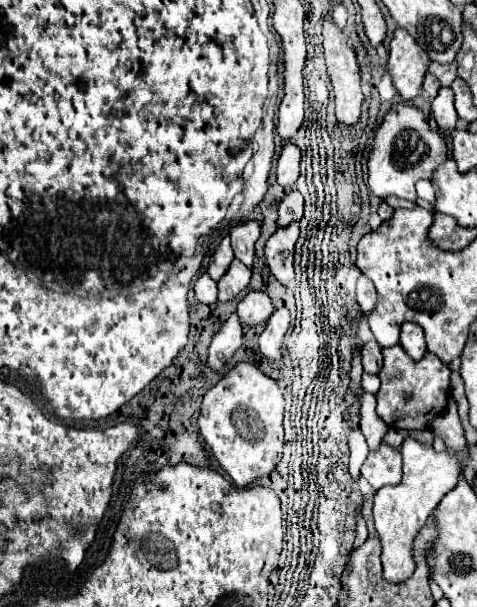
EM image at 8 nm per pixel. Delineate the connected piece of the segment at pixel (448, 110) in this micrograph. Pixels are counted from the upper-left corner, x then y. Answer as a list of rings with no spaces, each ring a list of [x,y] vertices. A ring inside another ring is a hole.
[[[442,87],[438,97],[432,101],[432,115],[438,123],[438,133],[442,135],[442,139],[448,145],[450,135],[452,135],[456,121],[458,121],[456,109],[454,109],[454,93],[450,87]]]

